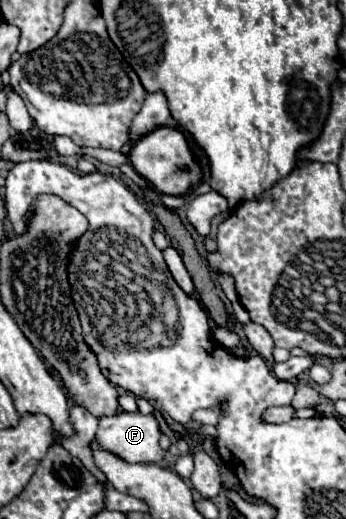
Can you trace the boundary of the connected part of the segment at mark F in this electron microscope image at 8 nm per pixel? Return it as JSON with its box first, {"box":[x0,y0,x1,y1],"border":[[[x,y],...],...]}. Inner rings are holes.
{"box":[96,411,164,463],"border":[[[122,411],[118,415],[100,419],[100,425],[98,425],[98,431],[96,431],[96,443],[102,451],[112,453],[126,463],[158,463],[164,457],[164,451],[158,445],[160,435],[162,433],[160,433],[156,415]]]}

